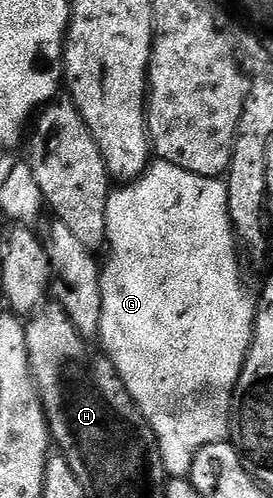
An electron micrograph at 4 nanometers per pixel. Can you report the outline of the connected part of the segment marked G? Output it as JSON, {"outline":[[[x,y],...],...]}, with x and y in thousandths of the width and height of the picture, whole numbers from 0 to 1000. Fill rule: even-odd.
{"outline":[[[557,325],[491,367],[425,373],[396,396],[388,494],[407,496],[407,514],[392,528],[385,520],[385,534],[370,544],[370,653],[359,679],[377,681],[374,703],[429,741],[480,803],[505,813],[509,827],[531,837],[549,871],[568,876],[601,948],[630,962],[681,962],[700,952],[707,918],[722,908],[751,902],[751,894],[813,890],[835,880],[846,863],[846,799],[934,667],[938,602],[890,578],[894,546],[883,542],[861,466],[846,460],[846,438],[832,426],[828,365],[813,357],[722,355],[722,347],[648,339],[648,331],[630,327]]]}

